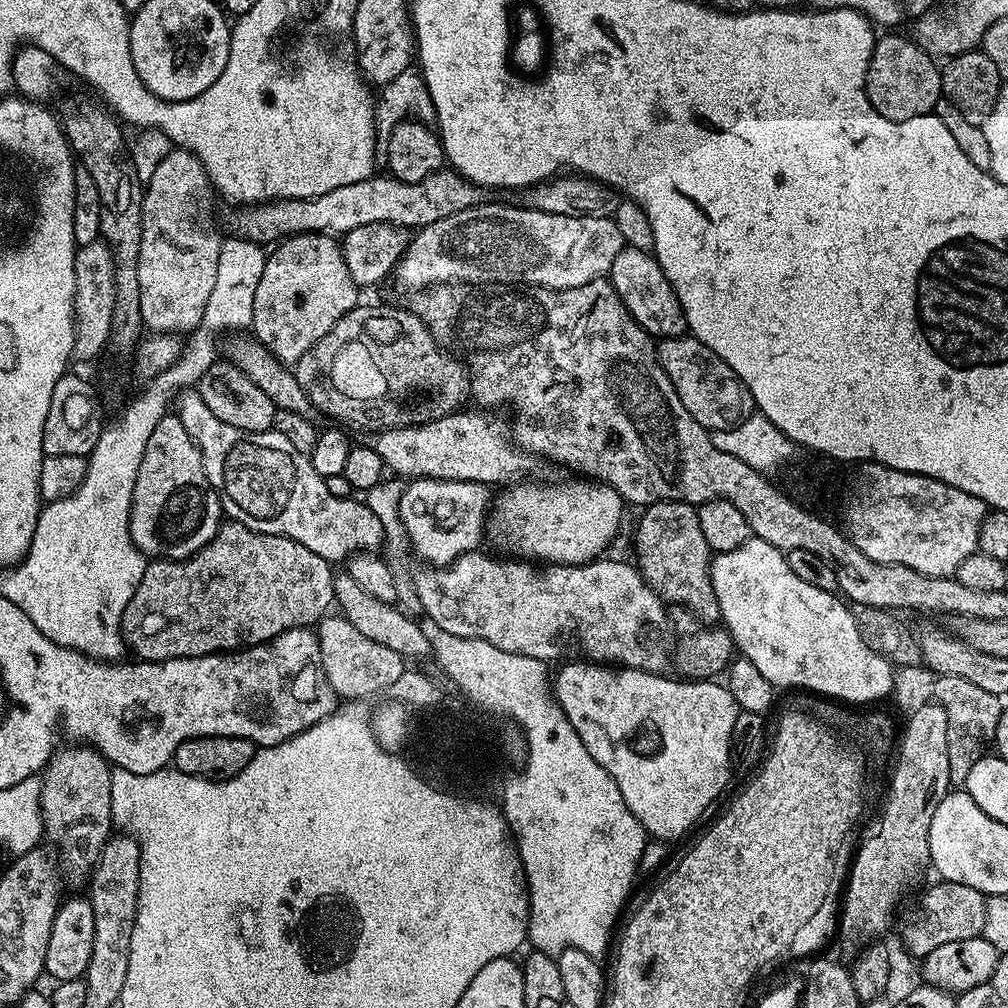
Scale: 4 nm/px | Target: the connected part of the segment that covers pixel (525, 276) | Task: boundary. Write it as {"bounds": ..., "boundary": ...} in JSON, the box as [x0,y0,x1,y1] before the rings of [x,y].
{"bounds":[394,202,625,294],"boundary":[[[481,202],[475,204],[473,208],[462,210],[458,214],[450,214],[450,218],[442,218],[430,226],[419,229],[409,239],[408,248],[404,252],[404,257],[394,269],[394,280],[397,280],[404,288],[409,288],[412,294],[419,293],[421,290],[431,288],[433,284],[474,284],[477,286],[524,286],[530,288],[549,288],[557,292],[558,290],[570,290],[576,286],[586,286],[586,282],[599,280],[607,277],[614,266],[614,258],[625,247],[622,238],[622,230],[618,230],[615,219],[612,216],[567,216],[566,214],[550,214],[537,208],[521,206],[515,208],[512,204],[487,204]]]}

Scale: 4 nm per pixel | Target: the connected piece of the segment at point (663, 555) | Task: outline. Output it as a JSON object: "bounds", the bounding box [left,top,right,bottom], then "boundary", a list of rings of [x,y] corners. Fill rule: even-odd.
{"bounds":[636,500,721,626],"boundary":[[[663,500],[657,504],[649,504],[640,516],[640,525],[636,528],[636,552],[640,555],[638,567],[644,581],[650,590],[657,592],[665,605],[684,608],[693,612],[704,624],[713,626],[721,623],[718,594],[714,592],[712,581],[712,547],[702,535],[702,526],[698,526],[697,505],[678,502],[677,500]]]}

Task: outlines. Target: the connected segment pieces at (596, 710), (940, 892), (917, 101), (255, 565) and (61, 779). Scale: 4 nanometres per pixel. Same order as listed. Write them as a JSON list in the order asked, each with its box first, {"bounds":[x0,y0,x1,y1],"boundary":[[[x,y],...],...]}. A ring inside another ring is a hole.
[{"bounds":[550,662,738,842],"boundary":[[[564,662],[559,665],[560,673],[555,673],[554,679],[550,684],[550,692],[554,697],[560,709],[570,718],[570,726],[578,730],[578,738],[590,750],[594,762],[618,782],[618,790],[622,790],[622,798],[626,798],[626,806],[638,818],[638,822],[643,826],[649,837],[665,842],[673,842],[679,836],[684,836],[700,820],[700,815],[719,798],[724,792],[724,787],[728,784],[728,775],[733,775],[732,766],[732,731],[736,721],[738,711],[734,698],[728,693],[727,687],[723,683],[713,682],[712,680],[693,680],[691,678],[675,678],[676,680],[667,680],[669,677],[655,672],[643,672],[637,668],[621,667],[620,672],[615,672],[615,667],[605,666],[600,662]]]},{"bounds":[904,880,987,958],"boundary":[[[949,880],[936,882],[920,902],[920,917],[904,932],[905,950],[923,958],[946,942],[962,942],[962,938],[981,935],[986,926],[987,906],[986,897],[978,890],[970,890],[970,886],[958,886],[958,882]]]},{"bounds":[866,36,941,124],"boundary":[[[883,36],[876,41],[866,74],[868,101],[882,118],[901,124],[927,117],[941,100],[940,68],[915,39],[904,36]]]},{"bounds":[120,522,336,662],"boundary":[[[224,522],[221,523],[211,542],[202,546],[202,550],[198,550],[187,560],[158,560],[152,558],[145,563],[142,582],[138,582],[138,586],[134,590],[134,598],[130,598],[130,602],[120,619],[120,632],[124,636],[125,645],[131,651],[133,648],[140,655],[137,657],[144,662],[173,660],[183,656],[215,656],[222,652],[250,648],[253,644],[265,644],[267,640],[273,640],[275,636],[280,636],[286,630],[307,628],[329,615],[336,599],[334,582],[332,581],[333,575],[334,568],[329,560],[314,554],[314,550],[306,550],[306,546],[302,546],[290,538],[275,536],[274,534],[262,534],[235,522]]]},{"bounds":[41,746,113,880],"boundary":[[[68,746],[53,751],[44,767],[41,782],[43,835],[58,849],[59,863],[72,880],[89,875],[100,859],[104,844],[113,831],[110,806],[112,768],[104,755],[91,746]],[[56,844],[57,845],[56,845]],[[60,847],[60,848],[59,848]]]}]

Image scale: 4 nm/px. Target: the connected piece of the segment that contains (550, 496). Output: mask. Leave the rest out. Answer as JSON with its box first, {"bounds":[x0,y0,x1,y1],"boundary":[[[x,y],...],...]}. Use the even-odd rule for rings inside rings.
{"bounds":[486,482,624,564],"boundary":[[[516,482],[505,487],[501,496],[495,497],[490,509],[490,519],[486,525],[502,547],[510,547],[532,562],[544,564],[588,564],[591,560],[603,557],[608,543],[616,536],[620,528],[620,519],[624,516],[624,499],[610,485],[596,484],[528,484]]]}

